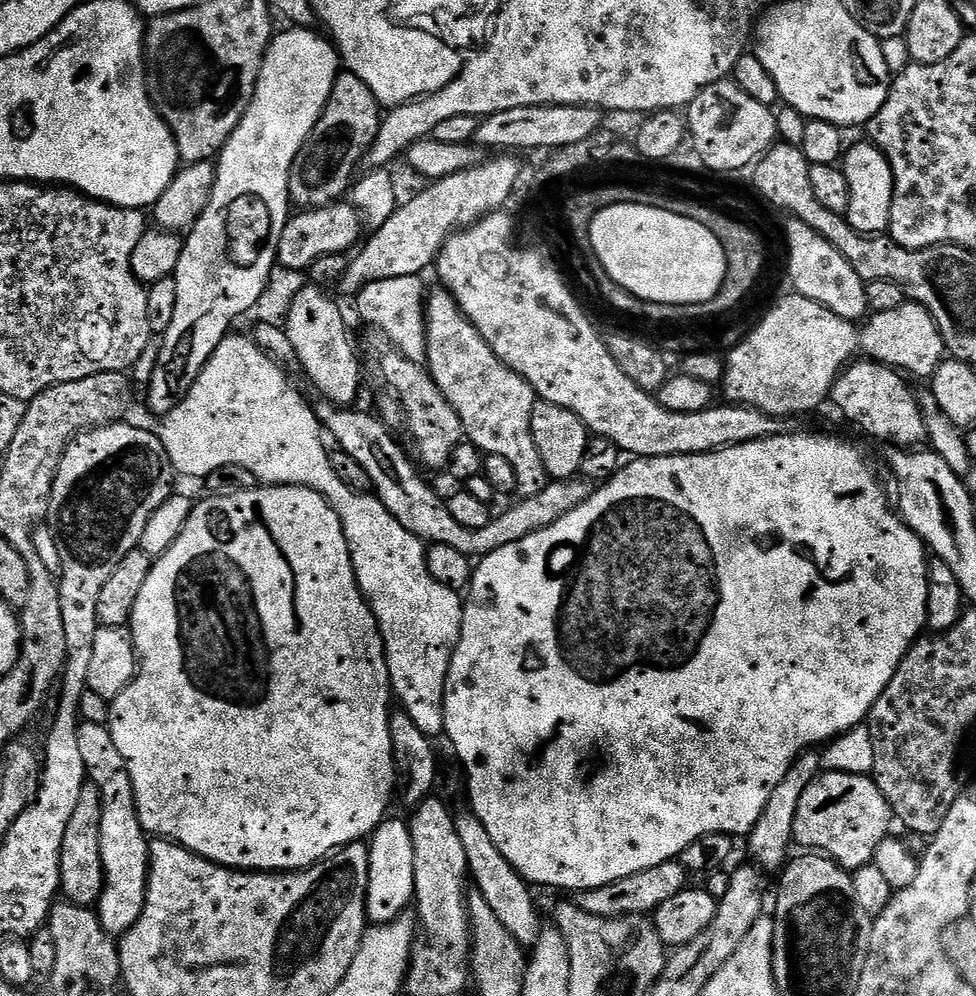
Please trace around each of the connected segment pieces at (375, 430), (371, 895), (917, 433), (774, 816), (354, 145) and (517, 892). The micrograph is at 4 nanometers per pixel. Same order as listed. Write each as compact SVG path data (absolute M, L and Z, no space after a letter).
M320 402L320 405L317 403L314 411L323 431L336 439L335 447L350 454L350 458L356 459L358 466L366 470L366 478L370 478L371 491L376 499L382 502L382 506L386 506L386 510L390 510L390 514L394 514L398 522L402 522L402 526L406 526L406 530L410 530L412 537L428 546L441 544L450 550L458 550L458 554L469 558L489 556L494 550L502 550L502 546L510 546L510 542L522 542L522 538L538 530L546 530L546 526L554 526L558 518L566 518L566 514L582 506L582 502L586 502L594 491L593 485L583 478L552 480L546 490L541 490L534 497L521 499L501 516L499 513L486 526L481 526L479 530L466 530L458 526L458 522L451 516L445 497L440 497L420 477L421 469L413 463L405 449L405 453L400 449L399 442L388 433L391 432L389 425L379 415L352 412L356 410L327 402Z
M382 823L369 839L367 847L367 910L365 917L369 923L390 924L403 915L411 905L414 892L414 850L413 840L407 827L399 832L388 832L389 825Z
M864 358L849 364L837 376L830 400L836 403L837 410L850 423L857 424L866 435L884 444L896 444L892 446L900 450L916 450L928 440L928 432L917 393L908 389L907 382L897 369Z
M809 750L795 760L790 766L790 770L786 770L782 782L778 782L778 786L774 786L774 794L770 794L770 798L766 802L766 810L762 810L758 822L746 837L748 852L756 859L753 860L755 867L765 873L776 871L779 873L787 865L790 859L788 843L791 845L794 840L794 818L798 814L798 802L802 802L802 794L806 794L806 786L810 786L810 782L814 782L821 771L821 753Z
M340 74L317 125L294 158L289 172L291 203L297 209L311 210L343 201L353 186L356 167L367 157L378 134L381 119L382 105L374 98L370 86L357 76Z
M470 810L455 813L458 839L462 841L462 850L466 850L466 862L471 883L486 898L486 902L494 910L494 915L514 934L514 938L522 946L535 944L540 937L542 921L540 912L536 909L536 900L532 897L533 889L527 880L520 875L519 870L494 846L490 834L486 834L486 826L478 822L478 818Z

